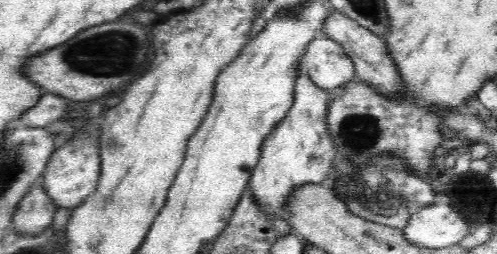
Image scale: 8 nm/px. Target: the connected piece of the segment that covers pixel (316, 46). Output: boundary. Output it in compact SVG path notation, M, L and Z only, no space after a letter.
M325 36L315 38L307 46L300 60L300 68L323 90L342 87L356 76L353 61L349 59L345 50Z

